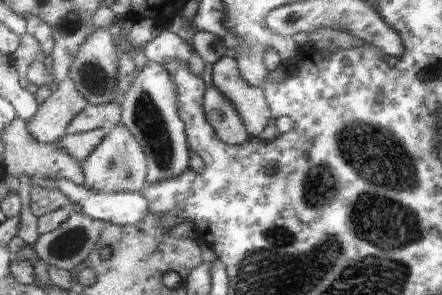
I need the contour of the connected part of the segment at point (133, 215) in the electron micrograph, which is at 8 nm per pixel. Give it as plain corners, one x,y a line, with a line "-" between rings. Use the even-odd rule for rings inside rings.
63,179
53,180
70,204
80,204
82,212
92,219
101,219
119,225
136,225
148,215
148,202
142,192
95,192
85,185

